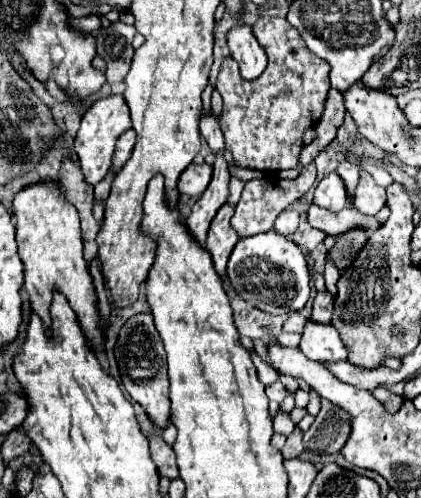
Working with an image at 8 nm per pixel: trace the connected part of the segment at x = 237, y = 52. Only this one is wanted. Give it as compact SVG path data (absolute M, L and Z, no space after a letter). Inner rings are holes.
M236 24L228 30L226 38L228 38L230 54L240 66L240 74L246 80L258 78L264 72L266 54L264 54L264 48L254 38L252 28L248 24Z

